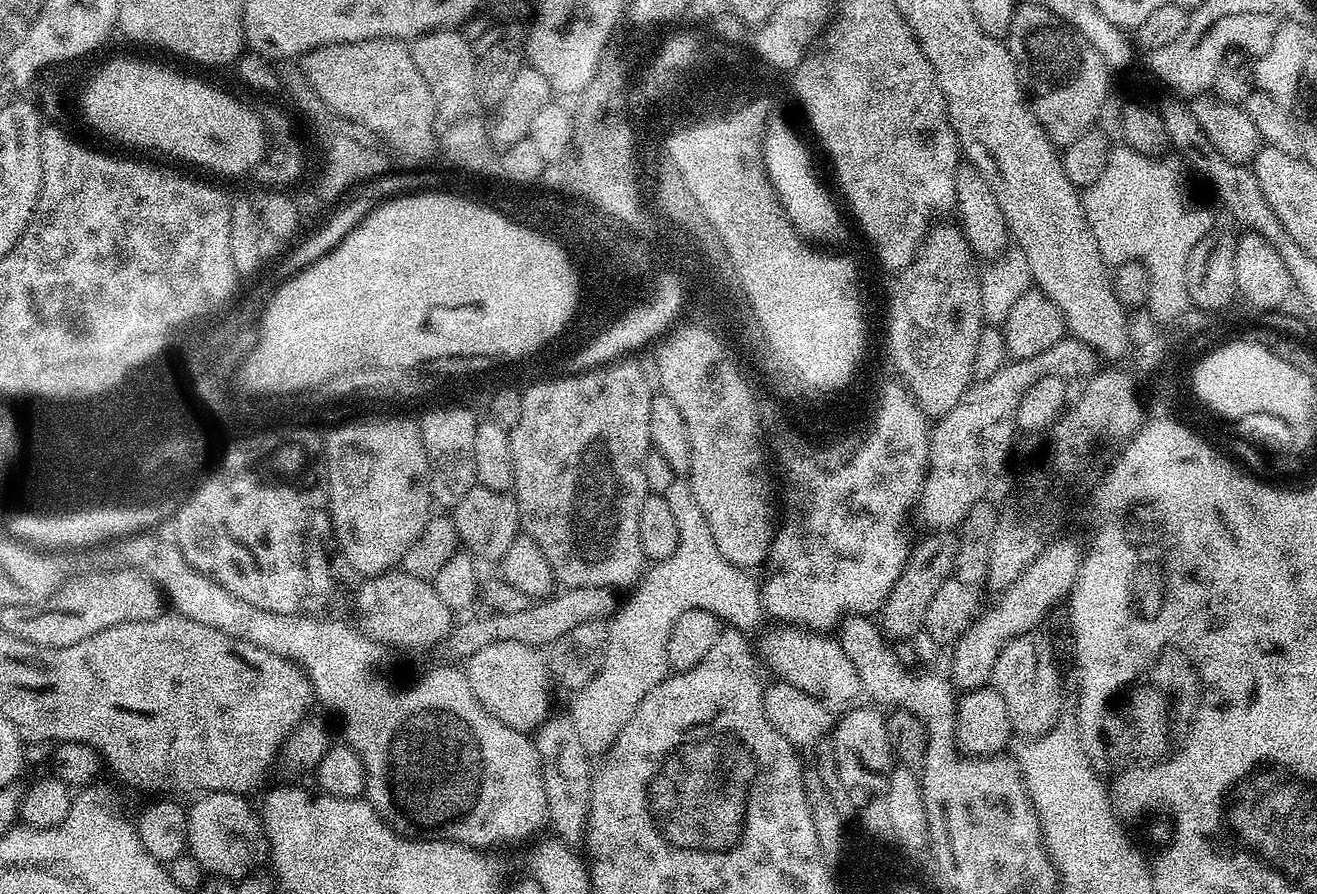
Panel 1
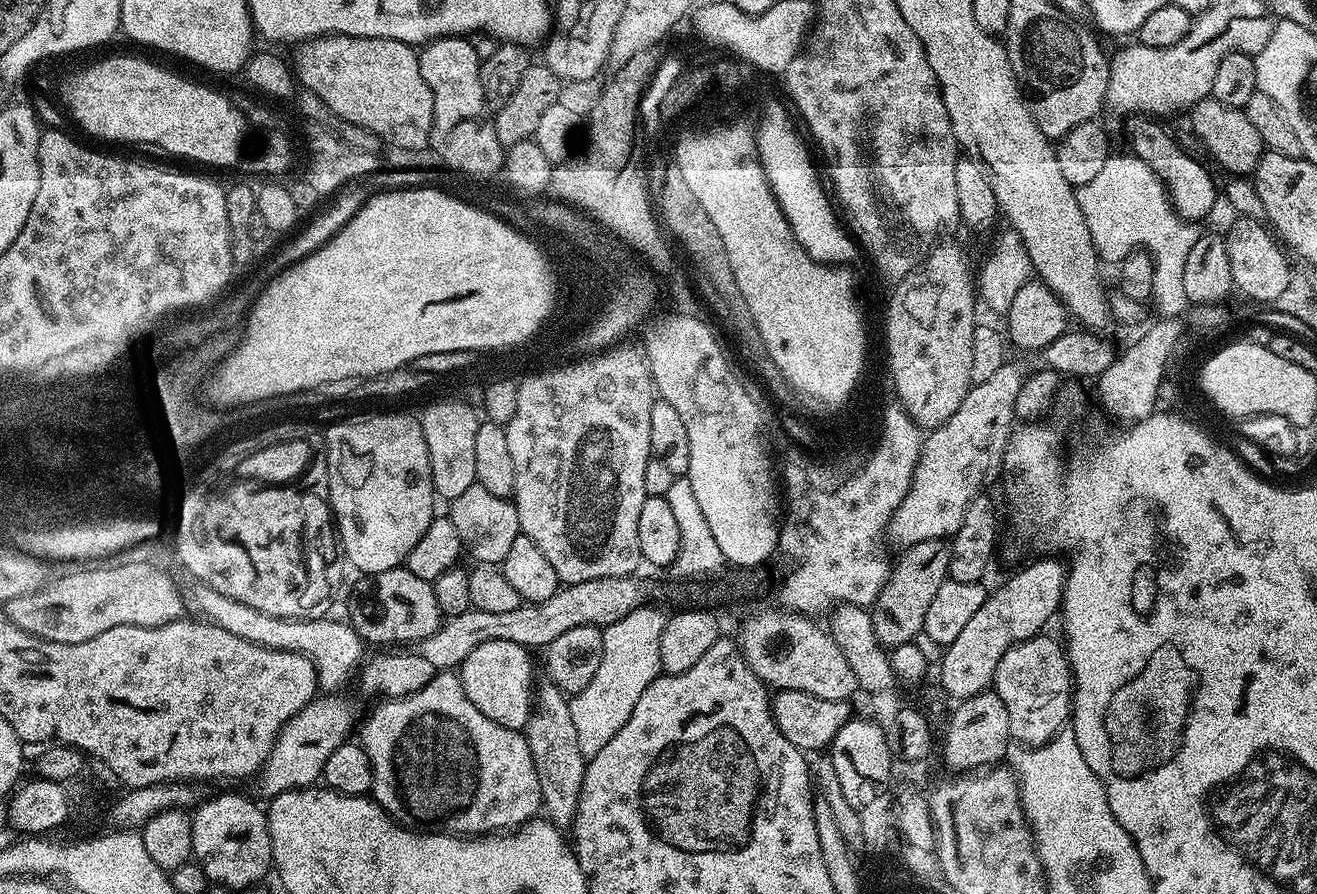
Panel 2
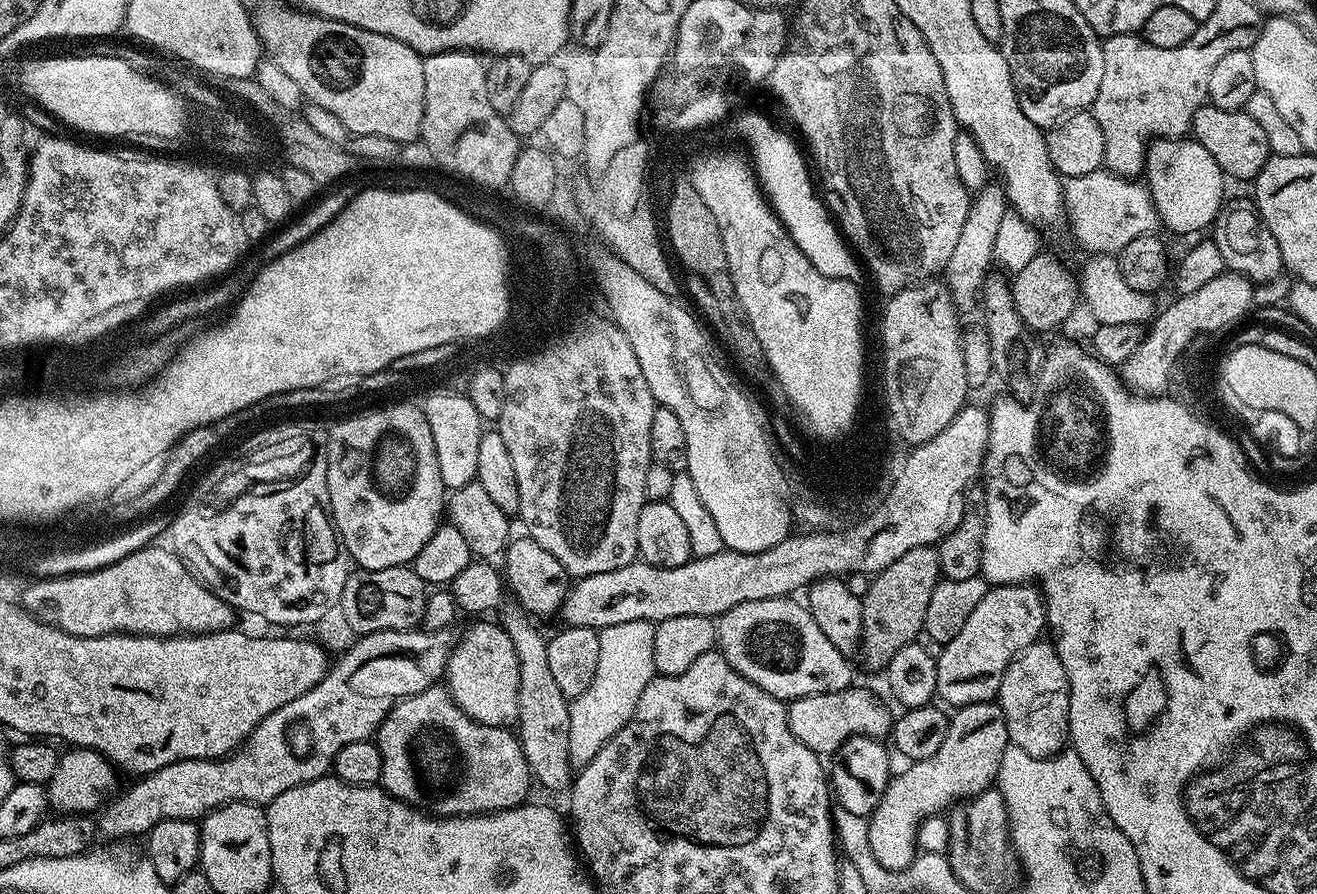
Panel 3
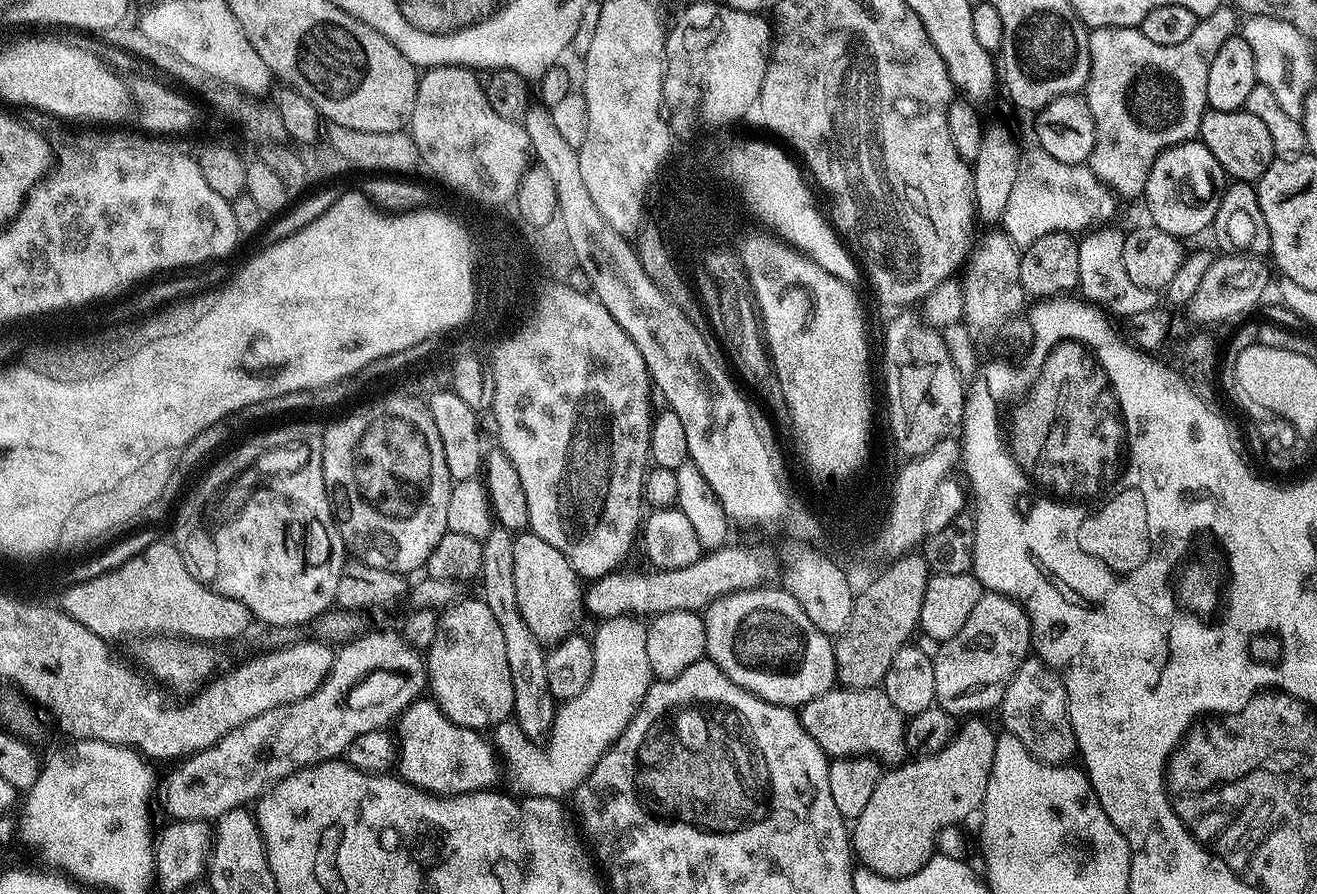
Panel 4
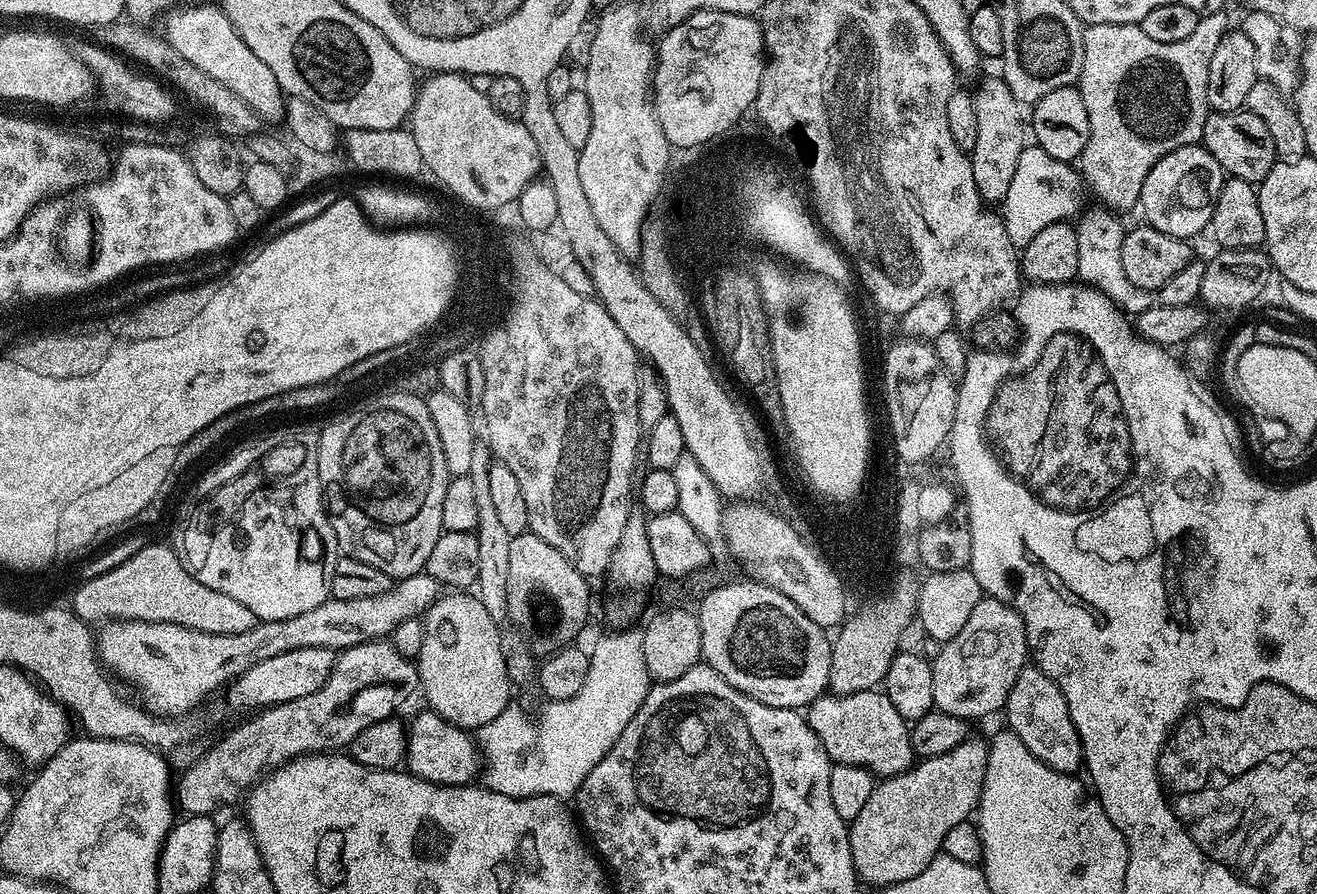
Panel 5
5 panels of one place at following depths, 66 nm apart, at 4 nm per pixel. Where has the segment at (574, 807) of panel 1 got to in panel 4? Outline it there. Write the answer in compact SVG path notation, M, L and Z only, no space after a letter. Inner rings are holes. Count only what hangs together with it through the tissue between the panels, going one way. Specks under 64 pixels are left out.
M493 527L492 533L483 542L482 566L478 582L484 586L482 598L490 606L490 614L502 629L506 642L506 662L510 665L510 682L514 682L514 719L520 729L528 735L529 741L536 742L539 736L547 737L556 721L558 701L552 697L550 682L546 682L545 645L526 626L522 610L518 610L518 590L514 590L514 536L507 528Z

